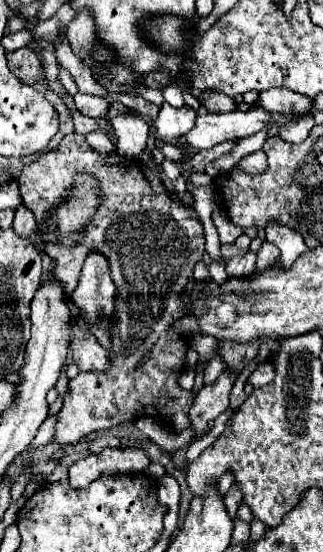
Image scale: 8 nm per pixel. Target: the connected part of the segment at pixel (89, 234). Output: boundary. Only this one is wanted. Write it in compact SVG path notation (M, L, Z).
M70 133L62 139L60 147L56 151L40 155L36 161L26 165L20 175L20 193L22 203L28 211L34 213L38 227L42 227L44 235L48 231L48 217L58 209L58 203L64 201L74 185L74 177L78 173L90 173L100 183L100 199L104 199L96 213L94 221L90 221L86 227L74 231L74 235L68 235L60 241L46 241L46 255L54 259L56 269L54 277L62 279L66 283L66 295L78 287L78 275L82 269L82 263L86 261L86 253L90 251L102 251L110 263L110 275L114 275L114 285L118 287L116 305L114 305L114 327L110 327L110 349L108 359L110 367L98 375L94 371L80 371L74 379L70 379L70 393L64 399L64 405L58 413L56 433L54 439L62 445L70 445L80 441L84 435L112 429L118 423L134 421L138 417L156 417L164 423L168 423L176 433L182 433L190 427L188 411L194 403L196 393L186 391L178 385L178 377L182 375L186 367L186 351L190 349L190 341L182 339L184 335L174 329L174 323L190 313L190 303L182 301L182 295L188 291L188 283L192 281L194 265L204 255L204 233L202 223L194 211L194 207L184 207L176 203L170 193L164 189L160 177L140 163L140 159L126 159L116 153L100 155L96 153L84 139L84 135Z

